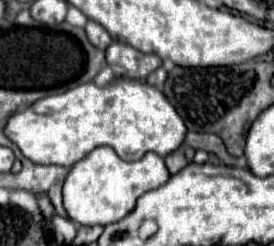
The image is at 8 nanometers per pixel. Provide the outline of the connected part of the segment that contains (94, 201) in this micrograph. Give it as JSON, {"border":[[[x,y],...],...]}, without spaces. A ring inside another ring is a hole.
{"border":[[[102,146],[92,150],[86,158],[82,158],[70,168],[64,182],[64,208],[68,212],[68,218],[74,222],[80,222],[84,226],[106,226],[130,214],[136,206],[136,200],[144,192],[166,184],[168,178],[170,172],[164,158],[154,152],[148,152],[142,160],[126,162],[118,158],[112,148]]]}

